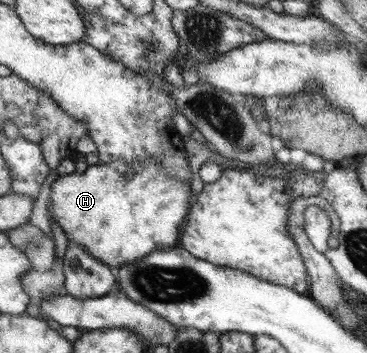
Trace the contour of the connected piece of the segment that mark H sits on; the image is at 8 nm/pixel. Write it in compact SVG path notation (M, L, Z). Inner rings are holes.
M145 159L143 163L135 163L133 168L129 168L129 165L122 161L116 161L107 165L99 165L97 163L95 166L88 166L83 174L75 172L65 176L59 175L57 180L51 184L51 194L49 196L51 204L48 205L48 213L51 219L53 219L65 233L68 244L84 246L84 249L88 250L88 253L92 254L93 258L105 263L105 266L112 267L113 270L116 270L121 265L147 257L148 254L157 250L179 246L180 230L183 228L183 224L191 210L191 204L195 199L195 195L191 189L191 182L192 178L183 178L183 181L181 181L179 178L169 176L168 168L165 168L165 164L159 164L157 159Z

